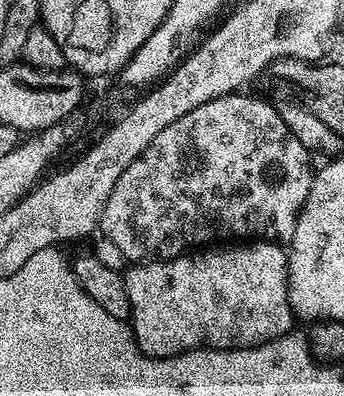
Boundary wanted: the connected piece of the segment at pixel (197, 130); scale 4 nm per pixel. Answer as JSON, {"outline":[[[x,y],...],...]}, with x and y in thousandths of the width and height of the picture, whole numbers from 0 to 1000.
{"outline":[[[692,232],[686,237],[663,237],[645,247],[613,253],[602,263],[578,263],[578,273],[567,273],[555,283],[544,283],[544,293],[520,293],[520,303],[509,303],[509,313],[497,313],[488,323],[474,323],[474,333],[462,333],[451,343],[451,354],[439,354],[439,364],[422,376],[401,399],[387,407],[381,424],[369,424],[369,434],[358,434],[358,444],[346,444],[346,455],[334,465],[334,475],[323,475],[323,495],[311,495],[311,515],[294,538],[294,566],[288,573],[291,588],[305,588],[317,598],[317,611],[355,641],[363,652],[387,652],[375,657],[433,657],[456,654],[477,657],[483,652],[515,652],[523,641],[541,639],[552,626],[584,626],[599,616],[619,616],[628,601],[654,601],[642,606],[756,606],[762,611],[799,611],[808,616],[837,616],[858,596],[858,566],[866,545],[875,543],[881,515],[892,505],[892,495],[904,485],[904,465],[910,462],[910,442],[916,437],[916,419],[898,412],[904,399],[901,381],[881,374],[881,364],[869,364],[869,354],[858,354],[858,343],[846,343],[846,333],[834,323],[834,313],[823,313],[823,303],[811,293],[802,265],[791,255],[767,258],[759,247],[733,247],[724,232]]]}

